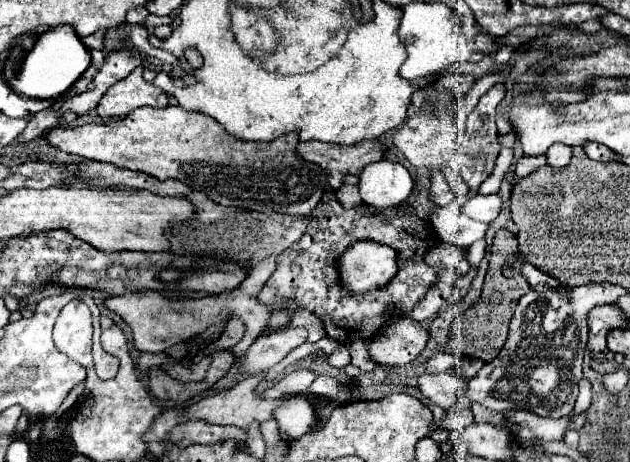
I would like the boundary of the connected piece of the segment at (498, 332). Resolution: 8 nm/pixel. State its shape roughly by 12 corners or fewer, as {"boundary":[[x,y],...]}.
{"boundary":[[497,231],[479,303],[453,321],[445,351],[497,357],[519,297],[531,291],[519,273],[511,231]]}

